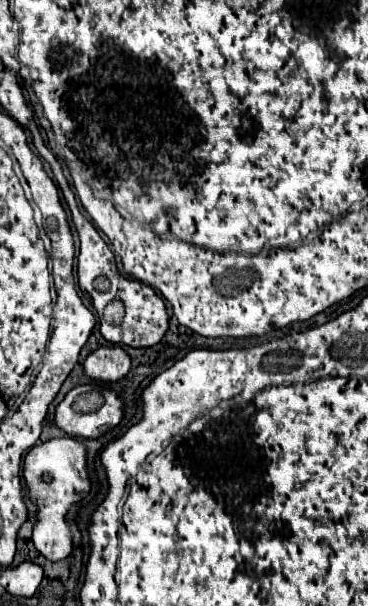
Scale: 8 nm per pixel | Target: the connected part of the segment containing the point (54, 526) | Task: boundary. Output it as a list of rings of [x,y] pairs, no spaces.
[[[72,437],[50,439],[32,447],[23,459],[22,476],[30,501],[36,505],[36,525],[32,531],[32,541],[36,549],[50,561],[66,559],[72,551],[70,531],[64,523],[64,515],[70,505],[80,501],[82,493],[90,489],[90,479],[86,473],[86,449],[80,441]]]

